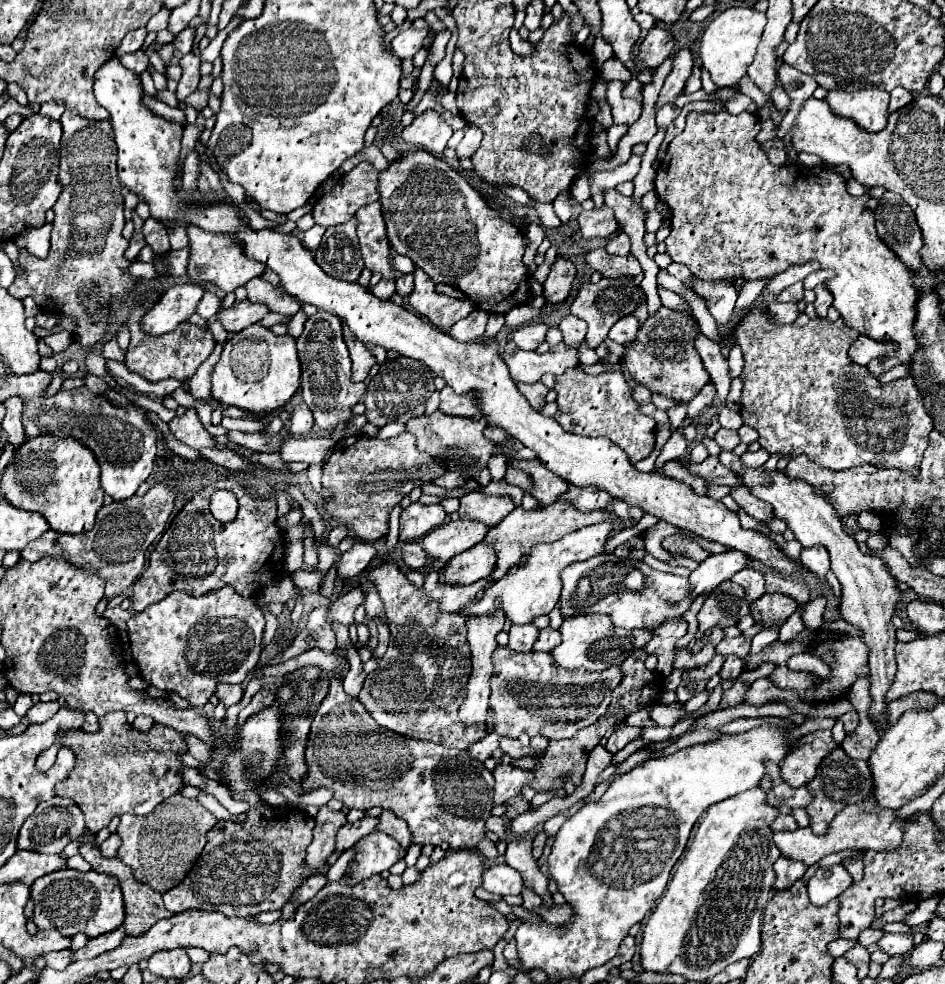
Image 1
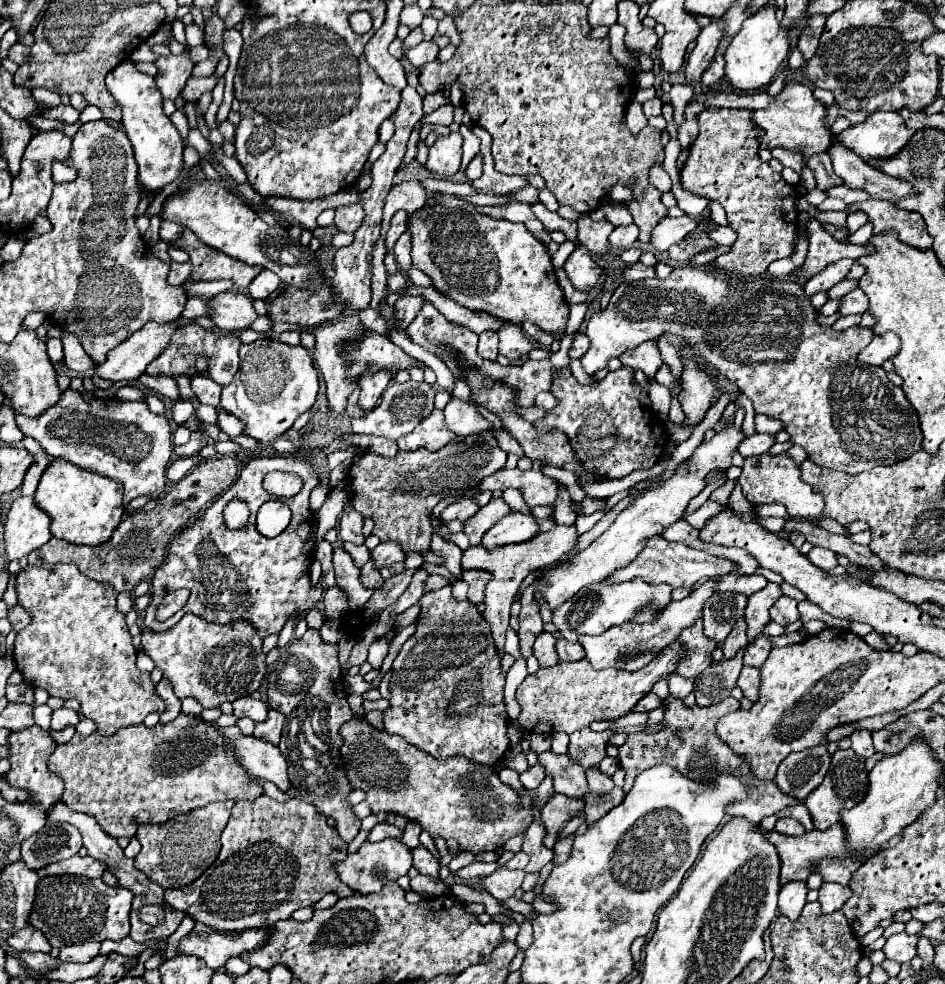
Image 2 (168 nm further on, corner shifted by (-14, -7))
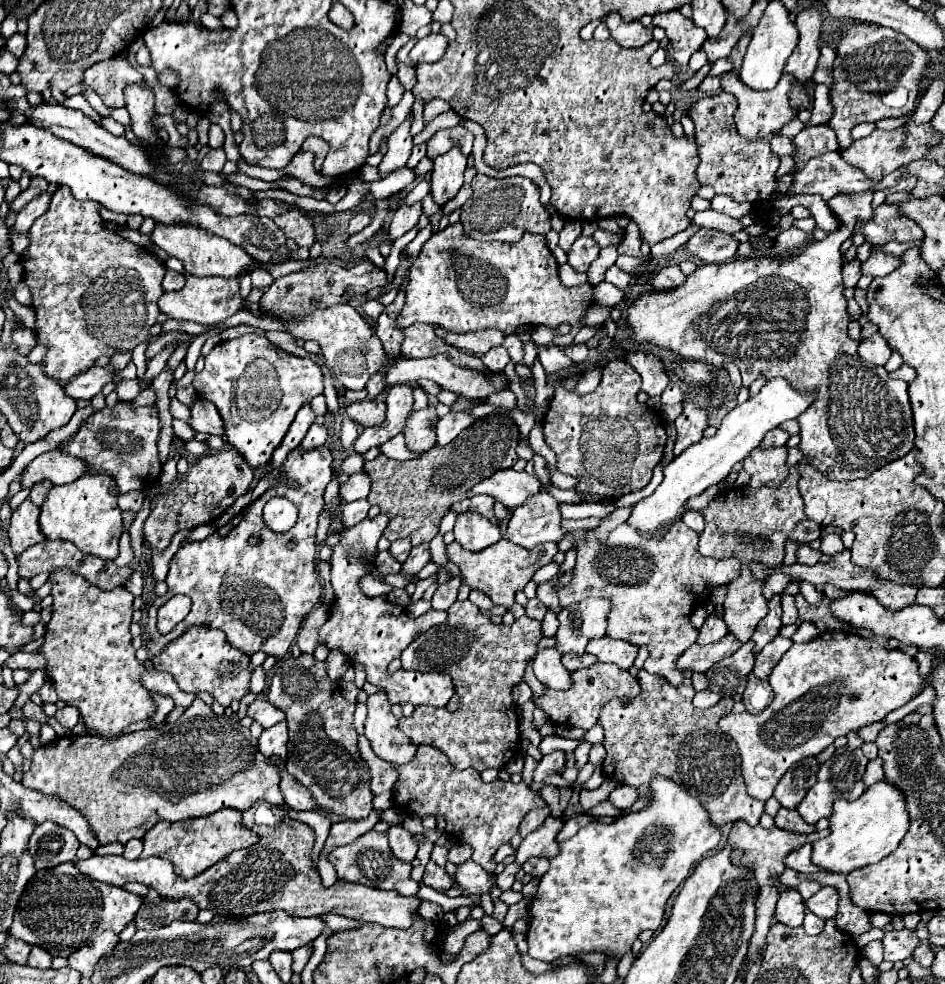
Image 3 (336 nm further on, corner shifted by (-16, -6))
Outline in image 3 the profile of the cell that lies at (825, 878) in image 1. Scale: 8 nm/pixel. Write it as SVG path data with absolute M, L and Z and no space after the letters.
M824 886L818 894L814 894L812 898L806 900L806 908L810 912L814 912L816 916L828 920L828 918L834 918L836 912L838 912L838 890L832 888L832 886Z

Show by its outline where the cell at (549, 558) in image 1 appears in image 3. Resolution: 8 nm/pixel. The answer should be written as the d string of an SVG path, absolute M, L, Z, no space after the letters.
M784 378L770 380L756 398L750 398L744 404L730 410L712 438L702 438L688 450L684 450L680 456L676 456L664 468L664 480L654 490L654 494L632 504L632 514L626 520L626 524L632 524L632 528L636 528L642 536L664 536L668 530L666 524L684 514L688 498L698 496L706 488L722 482L730 474L732 466L736 462L742 462L760 444L766 432L774 430L790 418L798 418L812 404L812 400L814 394L796 394L796 390Z

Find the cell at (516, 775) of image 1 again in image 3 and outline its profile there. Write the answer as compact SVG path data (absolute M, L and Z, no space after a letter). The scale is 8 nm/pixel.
M552 752L548 756L542 756L538 768L534 770L534 782L544 782L544 778L564 766L564 752Z

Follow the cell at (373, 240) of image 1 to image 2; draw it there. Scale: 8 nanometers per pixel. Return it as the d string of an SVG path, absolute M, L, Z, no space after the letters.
M406 211L394 213L392 223L390 223L390 231L388 231L388 237L386 237L386 249L388 251L394 249L394 243L398 241L398 237L408 229L408 219L410 219L410 213L406 213Z

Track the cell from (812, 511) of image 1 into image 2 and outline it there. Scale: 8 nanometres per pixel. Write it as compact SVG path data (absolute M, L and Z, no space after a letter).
M780 453L780 455L758 455L758 457L748 457L744 461L742 467L742 475L740 475L740 485L742 485L742 493L746 495L746 499L754 505L762 505L762 503L782 503L790 515L798 515L798 517L822 517L822 507L824 507L824 499L822 495L814 493L810 485L802 483L800 479L800 471L798 465L792 461L792 457L788 453Z

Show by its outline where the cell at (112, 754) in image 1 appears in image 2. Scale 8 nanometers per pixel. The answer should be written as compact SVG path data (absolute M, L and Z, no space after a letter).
M180 713L172 723L166 725L158 723L148 729L144 723L140 723L138 727L126 727L118 731L118 735L110 737L98 733L82 737L76 733L68 743L56 745L54 753L48 757L48 769L64 781L62 801L74 811L92 815L114 839L132 839L140 825L166 823L176 815L188 813L208 803L226 799L256 799L264 795L262 785L252 781L252 775L238 763L234 757L234 747L226 743L224 735L208 721L186 713Z

